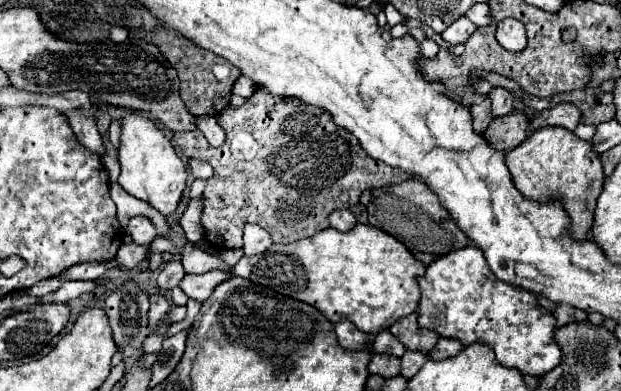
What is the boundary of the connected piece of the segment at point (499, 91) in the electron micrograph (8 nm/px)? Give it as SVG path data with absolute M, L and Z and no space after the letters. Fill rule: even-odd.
M494 86L490 90L488 98L492 102L492 116L504 116L504 114L508 114L514 108L512 106L512 102L514 102L512 94L506 88L502 88L502 86Z

